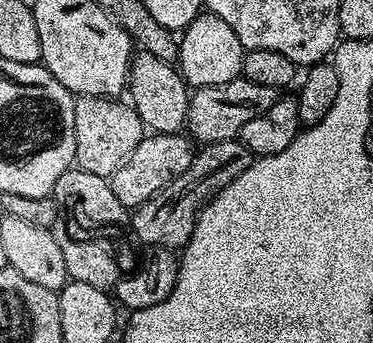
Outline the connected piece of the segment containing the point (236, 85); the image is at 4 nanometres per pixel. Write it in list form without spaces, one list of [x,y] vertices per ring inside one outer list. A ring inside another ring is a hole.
[[[244,78],[223,82],[219,86],[198,88],[189,97],[186,131],[194,141],[202,145],[232,140],[240,137],[243,126],[247,126],[247,122],[271,110],[271,106],[275,106],[278,98],[278,89],[259,86]]]

